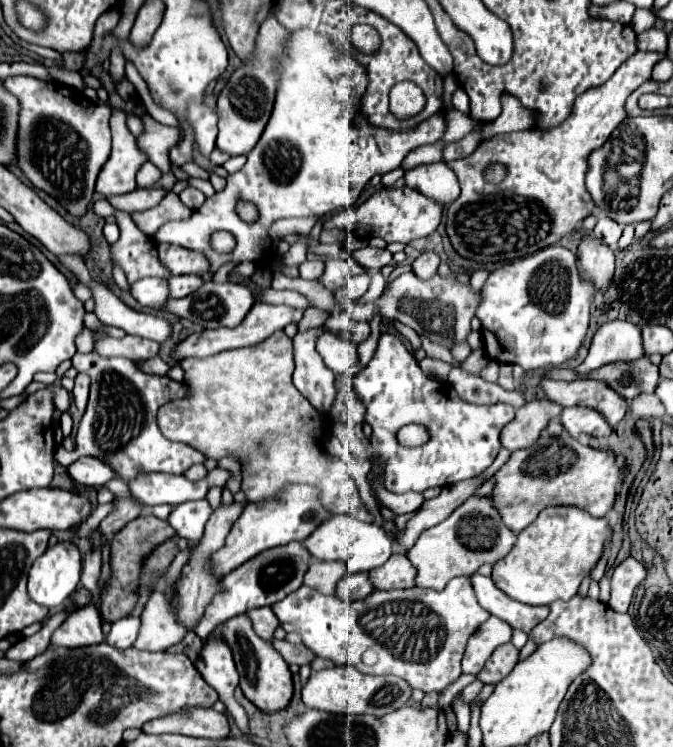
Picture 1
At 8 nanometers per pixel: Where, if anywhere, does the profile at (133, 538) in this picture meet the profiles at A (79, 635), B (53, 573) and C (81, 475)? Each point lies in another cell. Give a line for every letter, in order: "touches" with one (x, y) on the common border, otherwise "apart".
A: touches (100, 615)
B: apart
C: apart

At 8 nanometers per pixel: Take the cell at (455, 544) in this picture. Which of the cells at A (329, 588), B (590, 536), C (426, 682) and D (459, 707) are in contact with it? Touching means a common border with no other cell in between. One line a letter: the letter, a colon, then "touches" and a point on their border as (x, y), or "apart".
A: apart
B: touches (508, 552)
C: touches (444, 586)
D: apart

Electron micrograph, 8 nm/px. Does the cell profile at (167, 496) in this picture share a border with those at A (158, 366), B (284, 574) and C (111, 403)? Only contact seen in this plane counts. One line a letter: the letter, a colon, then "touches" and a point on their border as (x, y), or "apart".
A: apart
B: apart
C: touches (154, 471)

